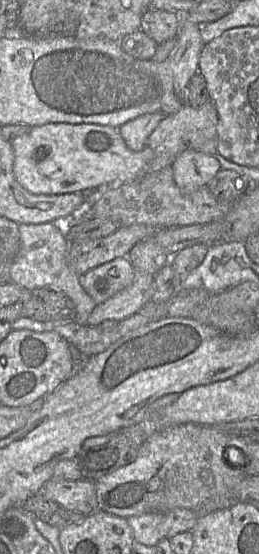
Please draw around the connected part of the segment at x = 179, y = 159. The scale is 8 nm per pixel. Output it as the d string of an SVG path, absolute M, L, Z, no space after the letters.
M194 150L180 153L171 164L178 188L185 192L207 187L220 170L218 161L211 155Z

